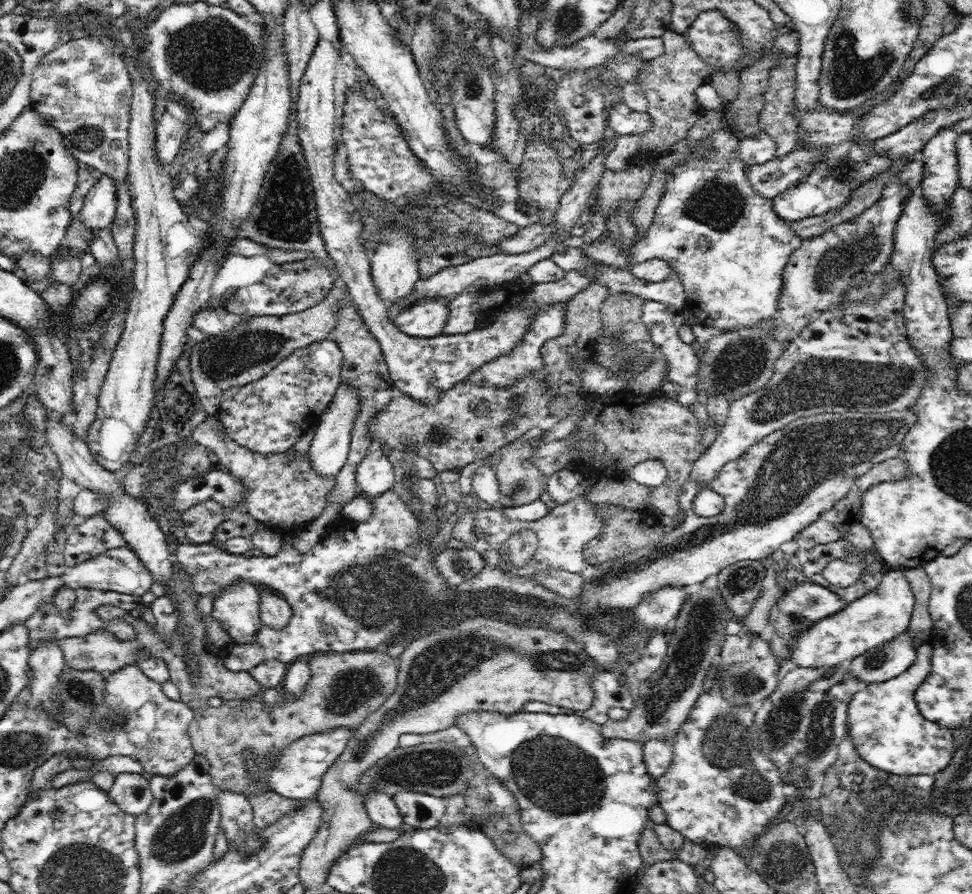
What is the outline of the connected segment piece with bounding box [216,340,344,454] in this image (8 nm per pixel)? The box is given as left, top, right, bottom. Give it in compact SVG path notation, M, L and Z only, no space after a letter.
M321 340L304 348L297 348L290 356L282 359L270 374L234 388L234 392L226 392L226 396L222 395L216 415L228 429L228 436L236 443L262 454L288 451L306 431L317 425L320 415L328 408L342 380L343 358L344 355L334 340Z

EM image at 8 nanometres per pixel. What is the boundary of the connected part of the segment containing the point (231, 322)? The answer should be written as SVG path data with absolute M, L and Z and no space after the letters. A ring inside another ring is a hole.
M206 306L204 310L200 310L194 316L194 324L192 326L196 330L200 330L204 336L220 336L230 332L232 328L244 324L245 320L239 315L230 313L226 308L209 308Z

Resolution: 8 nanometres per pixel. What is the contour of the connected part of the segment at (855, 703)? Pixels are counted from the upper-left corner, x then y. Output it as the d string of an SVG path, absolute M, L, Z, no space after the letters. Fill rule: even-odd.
M929 642L922 644L919 646L919 653L914 664L911 664L909 669L893 679L879 683L868 683L862 690L853 694L850 704L848 704L847 730L852 737L852 746L857 752L860 752L859 756L862 756L866 762L870 762L872 766L882 768L892 774L910 776L910 774L938 775L950 764L956 750L951 728L924 719L914 700L914 693L917 691L918 685L924 682L929 675L933 651L934 648Z

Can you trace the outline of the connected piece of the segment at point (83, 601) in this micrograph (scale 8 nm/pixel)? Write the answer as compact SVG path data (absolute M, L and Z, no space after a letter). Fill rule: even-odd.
M80 588L77 590L77 602L68 617L60 618L56 615L53 599L46 602L34 615L26 620L26 628L30 634L31 649L34 650L40 642L52 642L55 640L62 640L70 637L82 637L96 632L98 628L105 626L97 614L97 609L100 606L111 605L117 608L122 608L128 613L138 613L143 606L141 596L121 594L113 591L100 591L95 589Z

